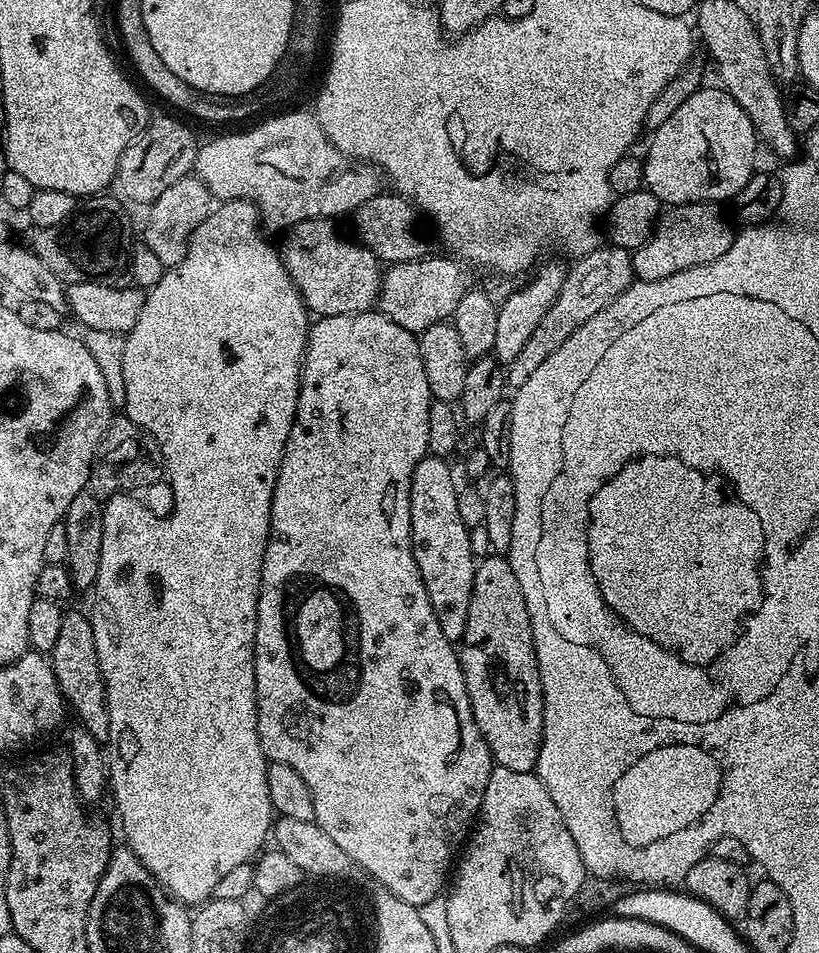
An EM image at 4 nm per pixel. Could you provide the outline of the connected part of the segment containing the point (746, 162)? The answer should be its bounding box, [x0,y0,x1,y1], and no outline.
[644,86,758,205]

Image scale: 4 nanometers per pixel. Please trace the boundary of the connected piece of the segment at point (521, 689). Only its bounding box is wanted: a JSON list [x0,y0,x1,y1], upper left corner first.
[458,554,544,771]

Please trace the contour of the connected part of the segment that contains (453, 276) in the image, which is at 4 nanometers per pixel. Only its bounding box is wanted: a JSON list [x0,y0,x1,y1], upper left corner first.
[380,254,473,334]

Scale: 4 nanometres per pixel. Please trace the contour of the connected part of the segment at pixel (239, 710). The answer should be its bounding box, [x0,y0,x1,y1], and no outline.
[90,200,310,906]

